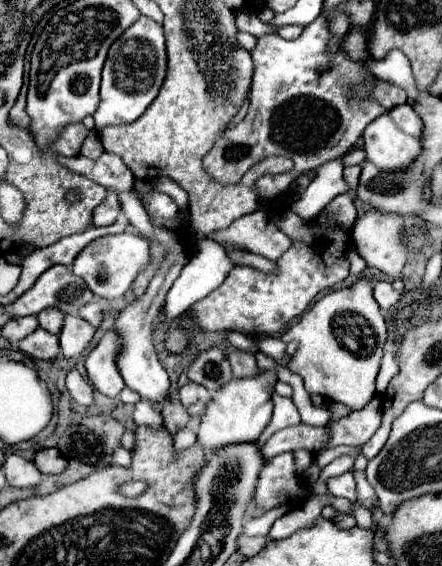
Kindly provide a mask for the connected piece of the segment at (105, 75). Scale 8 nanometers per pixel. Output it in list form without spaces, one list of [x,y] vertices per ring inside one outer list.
[[[140,16],[112,46],[102,68],[100,106],[94,112],[96,126],[118,126],[134,122],[158,96],[158,90],[166,76],[166,50],[162,26]]]

